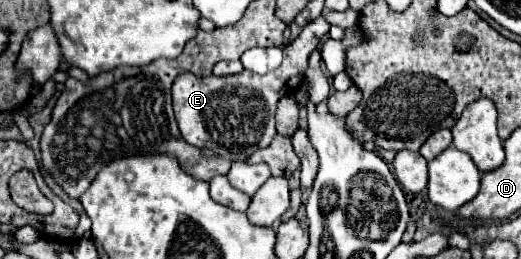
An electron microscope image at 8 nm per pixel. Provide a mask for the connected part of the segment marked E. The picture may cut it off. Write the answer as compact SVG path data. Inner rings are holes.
M319 16L315 22L303 28L303 32L287 44L283 62L277 70L267 74L253 74L243 70L233 76L205 76L199 78L191 72L183 72L173 82L173 108L179 124L179 132L185 142L201 150L211 150L231 162L247 160L255 150L271 144L275 130L275 108L283 94L301 86L305 80L309 54L315 50L319 38L327 34L331 24Z

